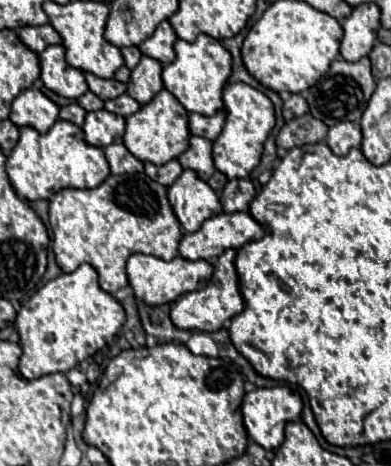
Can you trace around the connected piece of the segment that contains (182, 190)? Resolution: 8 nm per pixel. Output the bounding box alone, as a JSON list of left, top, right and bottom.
[167,169,221,233]

